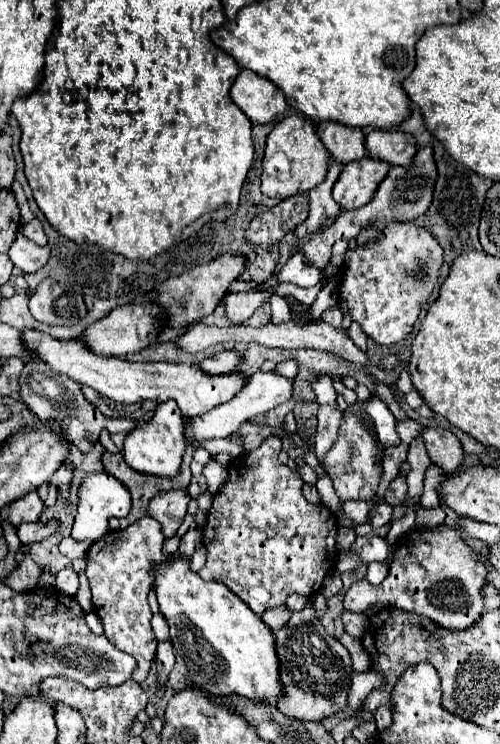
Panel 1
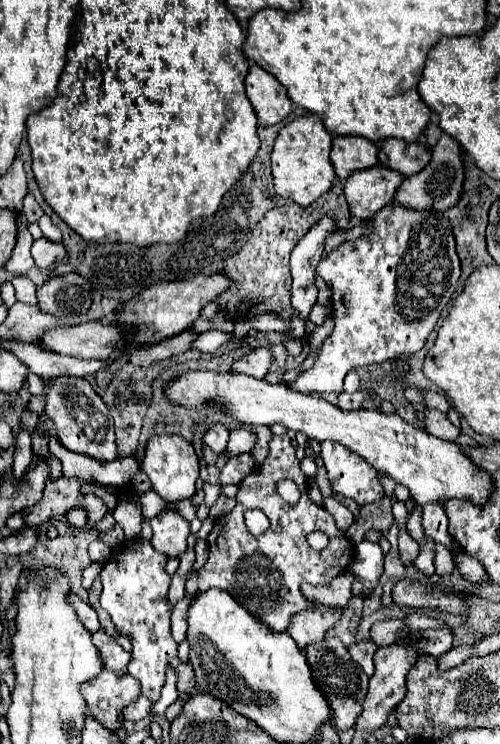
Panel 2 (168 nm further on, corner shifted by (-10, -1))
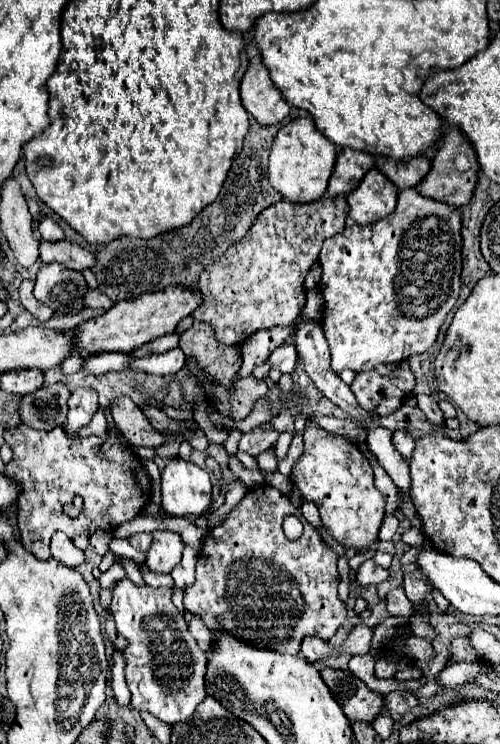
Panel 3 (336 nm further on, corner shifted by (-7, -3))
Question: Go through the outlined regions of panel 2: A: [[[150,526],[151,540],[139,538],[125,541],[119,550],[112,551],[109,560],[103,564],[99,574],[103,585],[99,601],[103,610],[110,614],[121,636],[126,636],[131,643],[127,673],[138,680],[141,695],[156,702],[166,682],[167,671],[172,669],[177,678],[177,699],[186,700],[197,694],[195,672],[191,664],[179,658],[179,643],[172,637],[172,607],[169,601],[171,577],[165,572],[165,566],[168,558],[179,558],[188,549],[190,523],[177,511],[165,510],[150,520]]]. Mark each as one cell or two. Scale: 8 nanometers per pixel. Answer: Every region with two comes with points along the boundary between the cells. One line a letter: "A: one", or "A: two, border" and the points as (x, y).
A: two, border (149, 540), (150, 544), (167, 558)

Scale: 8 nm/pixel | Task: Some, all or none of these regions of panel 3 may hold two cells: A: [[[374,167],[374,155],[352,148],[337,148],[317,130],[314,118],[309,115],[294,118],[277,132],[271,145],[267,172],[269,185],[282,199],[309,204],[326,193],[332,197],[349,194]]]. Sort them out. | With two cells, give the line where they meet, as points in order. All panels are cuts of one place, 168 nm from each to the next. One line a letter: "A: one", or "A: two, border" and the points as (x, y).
A: two, border (339, 149), (334, 159), (326, 192)

